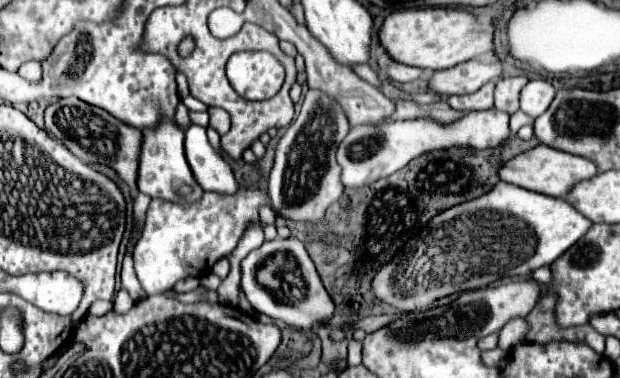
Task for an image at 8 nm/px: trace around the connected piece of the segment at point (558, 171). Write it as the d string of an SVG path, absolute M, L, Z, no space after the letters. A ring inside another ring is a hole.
M542 143L530 151L524 151L524 153L512 157L506 165L500 167L500 179L502 181L530 189L530 191L536 191L536 193L546 193L550 197L564 197L570 191L570 187L574 187L574 183L578 183L582 179L590 179L596 173L598 171L596 171L592 161L564 153L564 151L558 151L558 149L552 149L552 147L542 145Z

